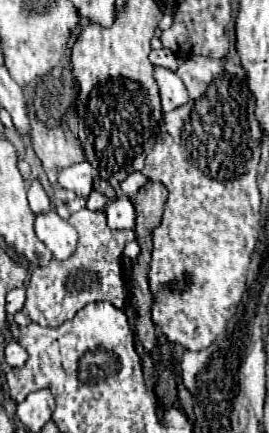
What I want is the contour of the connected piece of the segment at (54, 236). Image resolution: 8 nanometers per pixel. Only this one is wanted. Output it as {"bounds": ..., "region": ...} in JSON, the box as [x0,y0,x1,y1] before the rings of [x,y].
{"bounds":[36,210,76,260],"region":[[[50,210],[46,216],[36,216],[36,236],[46,244],[56,260],[68,260],[76,252],[76,230],[54,210]]]}

